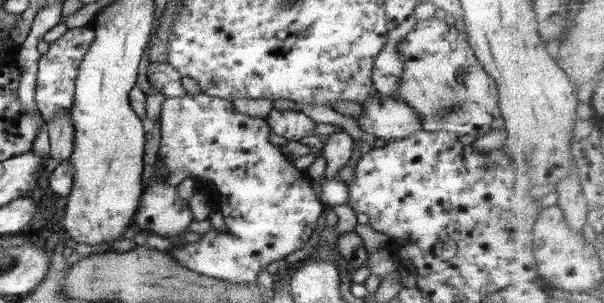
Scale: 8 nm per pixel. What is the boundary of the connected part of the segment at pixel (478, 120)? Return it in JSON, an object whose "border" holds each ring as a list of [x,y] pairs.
{"border":[[[434,16],[424,21],[418,20],[415,29],[408,33],[396,46],[403,58],[403,71],[397,93],[423,121],[424,131],[448,131],[456,135],[482,137],[493,128],[498,128],[500,111],[495,80],[488,76],[480,61],[472,52],[465,31],[448,25],[445,20]]]}

